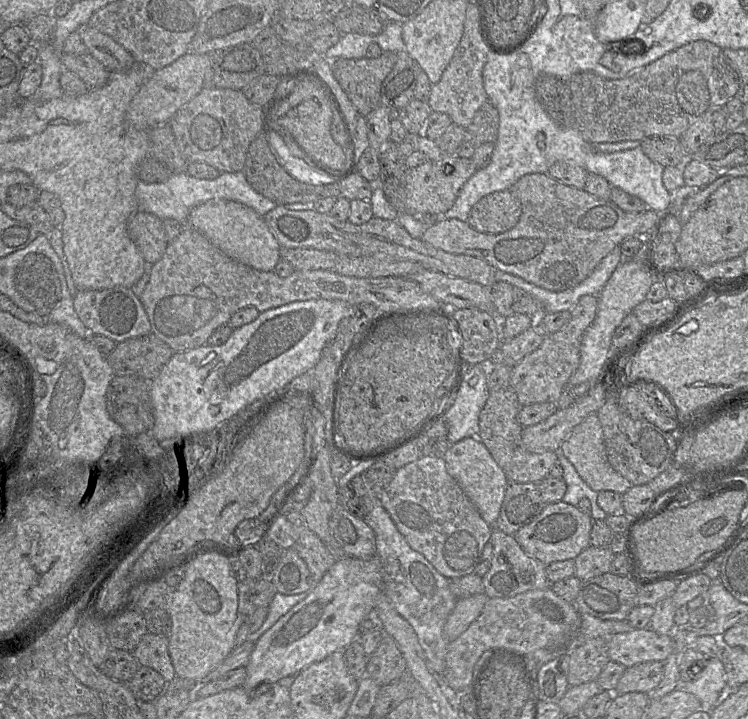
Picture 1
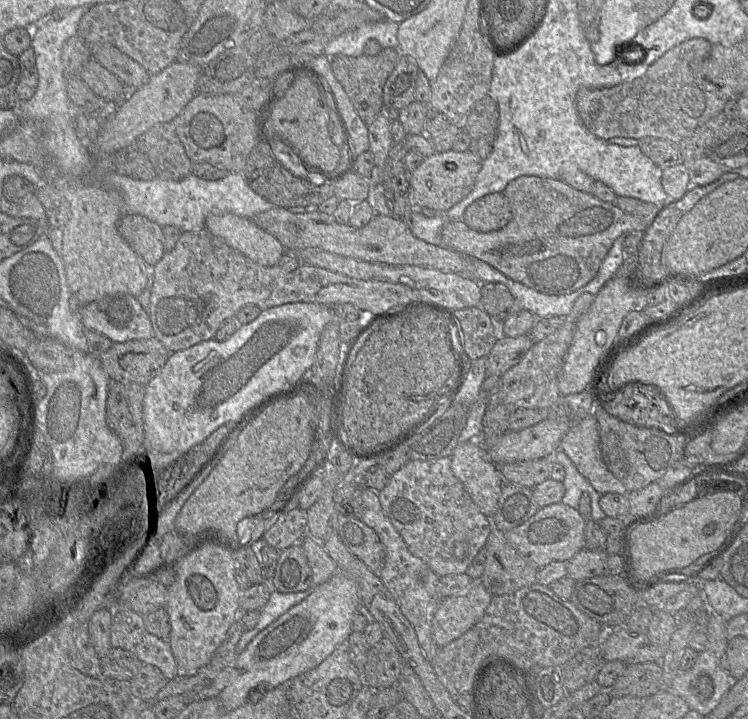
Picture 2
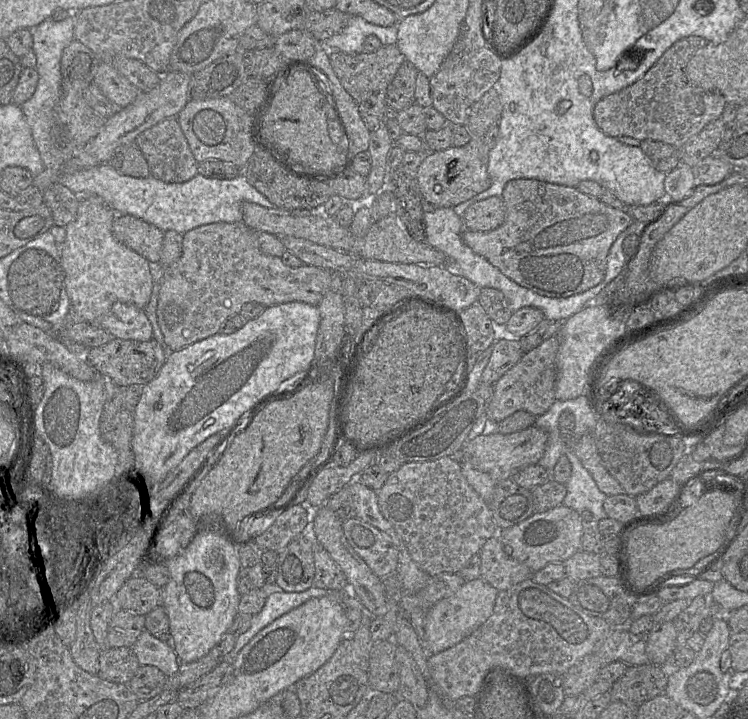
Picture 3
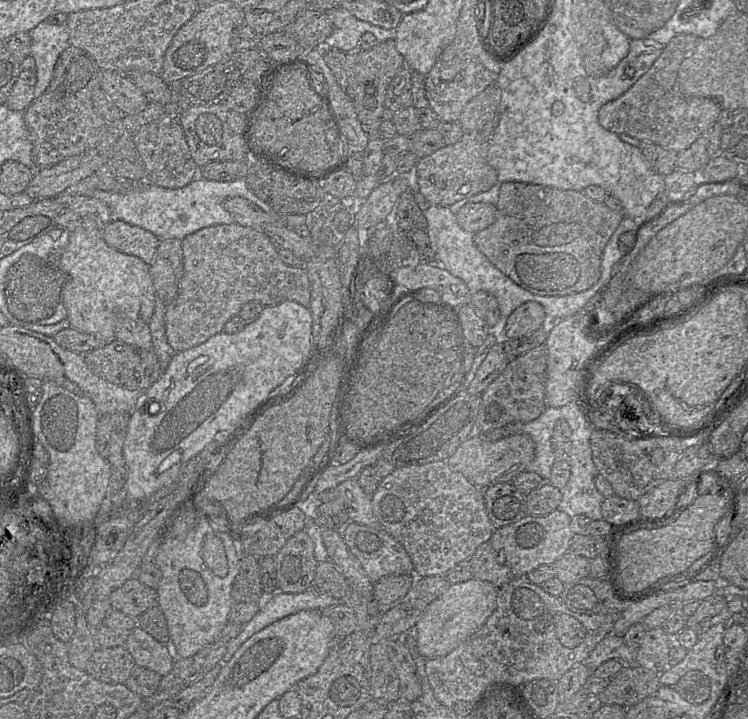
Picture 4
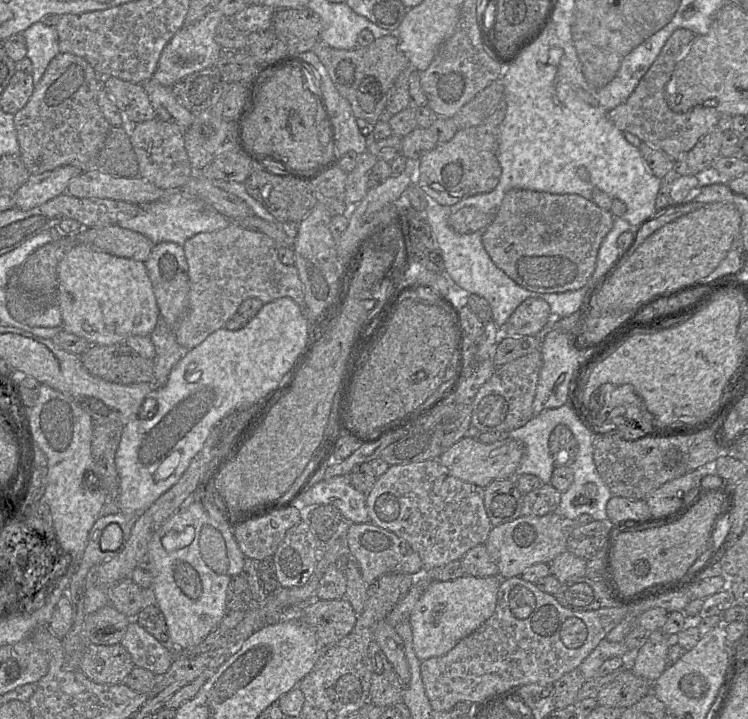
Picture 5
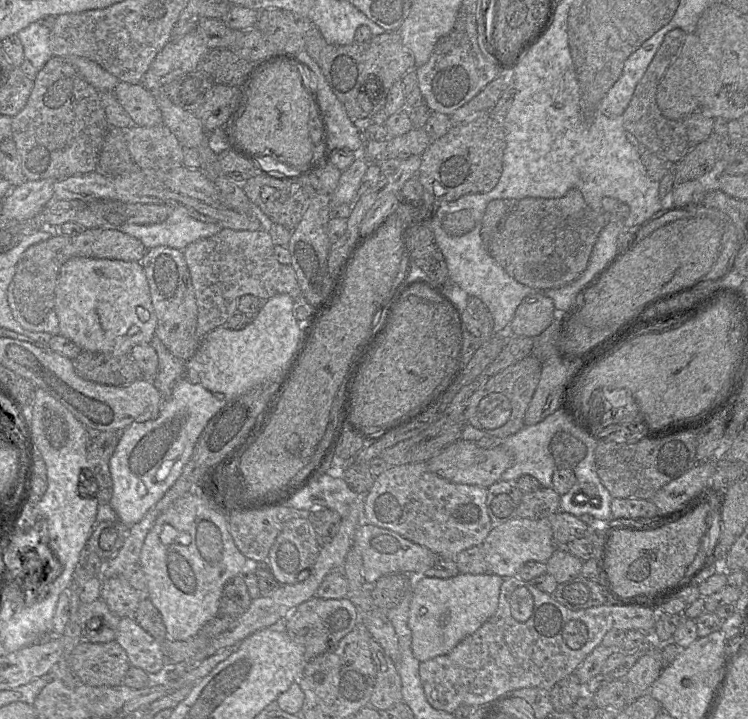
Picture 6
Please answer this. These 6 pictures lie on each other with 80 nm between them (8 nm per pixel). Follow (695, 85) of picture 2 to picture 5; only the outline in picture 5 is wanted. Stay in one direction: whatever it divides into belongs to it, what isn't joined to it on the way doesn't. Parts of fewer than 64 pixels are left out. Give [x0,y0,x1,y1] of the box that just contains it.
[608,30,719,158]

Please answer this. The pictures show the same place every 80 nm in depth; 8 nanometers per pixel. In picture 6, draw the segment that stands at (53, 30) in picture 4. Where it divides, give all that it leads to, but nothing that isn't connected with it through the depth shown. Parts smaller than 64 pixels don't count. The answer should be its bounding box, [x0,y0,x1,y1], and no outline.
[16,22,52,72]

